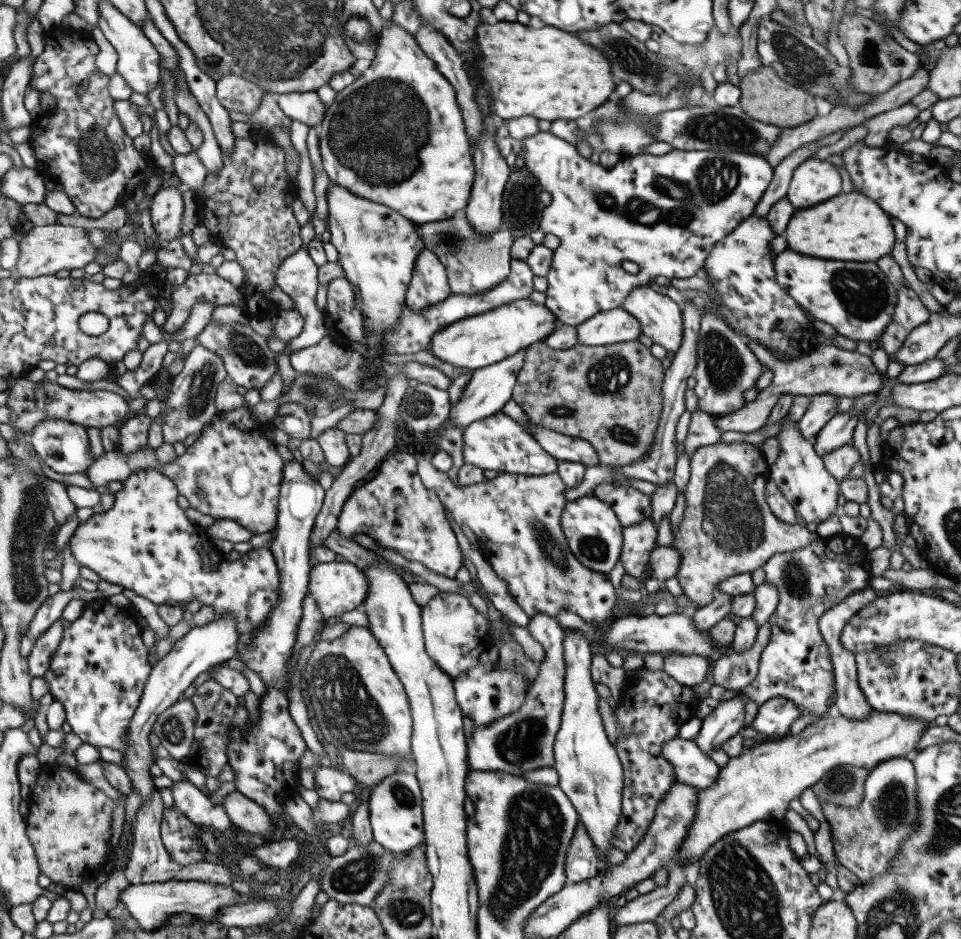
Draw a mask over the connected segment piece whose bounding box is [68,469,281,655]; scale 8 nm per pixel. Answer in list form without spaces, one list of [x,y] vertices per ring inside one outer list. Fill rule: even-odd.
[[[143,469],[132,472],[122,480],[122,488],[114,493],[111,508],[102,513],[93,513],[85,522],[78,523],[69,537],[69,551],[79,563],[93,571],[100,580],[120,585],[137,596],[150,600],[155,606],[181,608],[190,600],[196,599],[203,605],[212,607],[215,617],[229,614],[235,620],[237,634],[236,655],[246,647],[255,632],[267,622],[277,598],[279,598],[279,571],[268,547],[251,549],[239,560],[229,562],[214,548],[205,528],[189,522],[183,509],[175,503],[178,495],[176,486],[161,471]]]

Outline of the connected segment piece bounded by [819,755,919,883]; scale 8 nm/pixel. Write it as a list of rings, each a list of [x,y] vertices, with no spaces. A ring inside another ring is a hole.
[[[910,756],[888,758],[868,771],[862,800],[857,806],[847,808],[819,802],[829,825],[830,836],[834,836],[834,856],[855,874],[858,883],[866,883],[870,878],[886,873],[890,869],[890,860],[897,855],[900,842],[910,837],[917,828],[915,783]]]

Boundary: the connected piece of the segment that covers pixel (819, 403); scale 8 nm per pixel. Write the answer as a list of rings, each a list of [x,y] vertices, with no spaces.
[[[814,394],[809,396],[809,404],[796,422],[803,438],[811,440],[819,429],[837,412],[835,400],[838,396],[832,394]]]

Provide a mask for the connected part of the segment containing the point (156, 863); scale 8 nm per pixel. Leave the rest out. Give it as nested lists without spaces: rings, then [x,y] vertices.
[[[155,789],[148,796],[148,801],[144,805],[141,805],[135,813],[135,824],[133,824],[135,830],[133,830],[132,834],[132,847],[123,871],[128,884],[145,884],[171,880],[197,880],[199,882],[211,881],[221,885],[229,885],[231,882],[229,871],[223,864],[217,864],[217,861],[207,859],[207,862],[201,861],[188,865],[178,865],[171,862],[160,839],[162,809],[163,804],[160,794],[158,793],[158,789]]]

